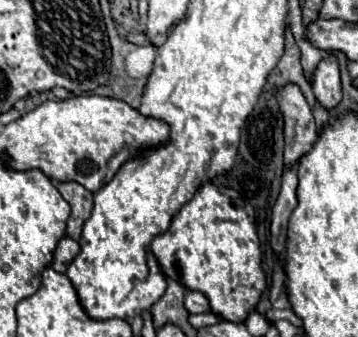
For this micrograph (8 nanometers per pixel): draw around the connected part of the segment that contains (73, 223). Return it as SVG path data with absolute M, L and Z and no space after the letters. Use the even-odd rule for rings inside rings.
M64 181L64 183L56 183L58 191L62 193L62 197L70 203L72 207L72 213L68 217L68 237L72 239L80 239L80 233L82 233L82 225L84 221L88 219L88 215L92 213L92 193L88 189L84 189L80 183L74 183L74 181Z

